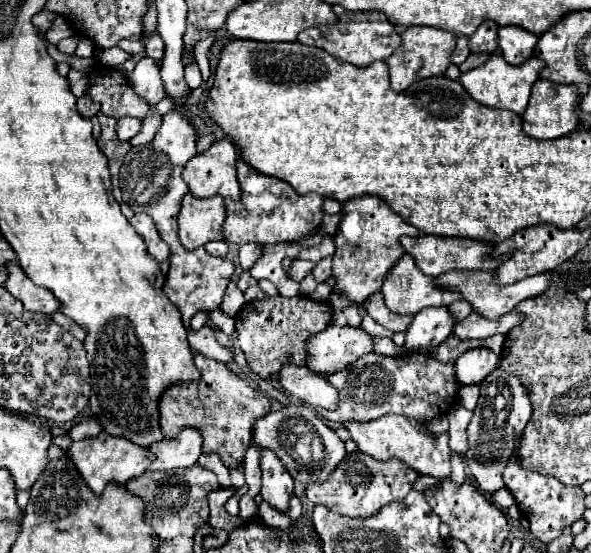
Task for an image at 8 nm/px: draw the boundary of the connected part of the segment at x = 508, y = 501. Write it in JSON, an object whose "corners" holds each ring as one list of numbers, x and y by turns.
{"corners":[[506,486,500,488,500,490,496,490,496,492,492,494,490,500,492,500,496,506,500,506,500,508,510,508,510,506,516,504,516,502,514,502,514,496,508,492]]}

